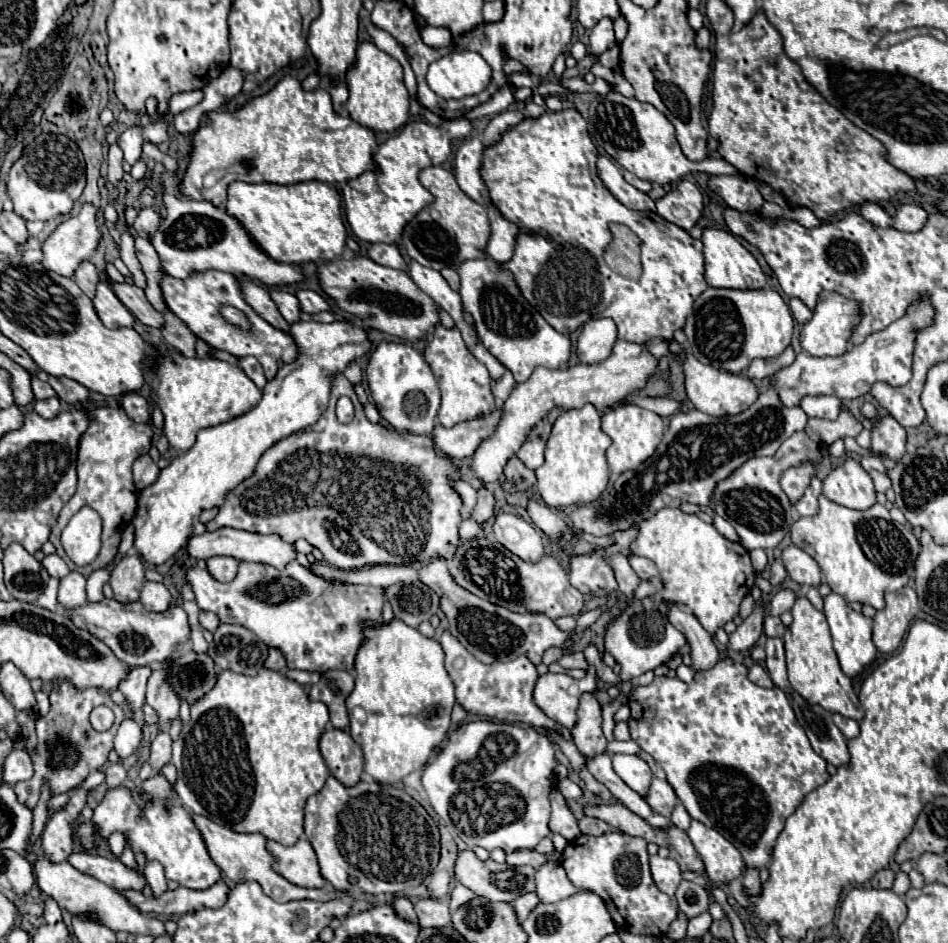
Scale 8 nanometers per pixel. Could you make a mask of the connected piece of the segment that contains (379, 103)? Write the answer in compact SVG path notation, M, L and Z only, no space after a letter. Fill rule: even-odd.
M363 42L357 46L355 62L349 66L345 74L349 86L347 110L351 120L373 128L375 132L395 132L409 118L409 94L403 84L403 68L401 64L379 50L373 42Z

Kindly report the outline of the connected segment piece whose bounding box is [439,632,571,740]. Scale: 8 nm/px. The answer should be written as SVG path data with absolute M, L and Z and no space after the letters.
M449 632L441 634L439 644L445 652L445 668L455 684L457 704L461 704L467 712L485 716L489 720L499 720L499 722L523 722L533 728L553 728L561 732L567 740L571 740L569 730L559 726L551 718L547 718L543 710L539 710L539 706L533 702L533 688L535 688L539 674L529 658L519 656L509 662L483 664L473 654L469 654L461 646L461 642L455 640Z

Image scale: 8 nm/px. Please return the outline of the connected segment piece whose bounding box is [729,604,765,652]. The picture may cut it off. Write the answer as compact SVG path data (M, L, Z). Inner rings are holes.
M757 604L757 608L753 610L753 614L749 618L743 620L743 624L729 636L729 648L735 652L743 652L749 650L751 646L755 646L755 642L759 640L761 632L763 632L763 608L761 604Z

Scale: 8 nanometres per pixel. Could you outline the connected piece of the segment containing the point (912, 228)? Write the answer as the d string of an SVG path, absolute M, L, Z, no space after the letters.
M905 204L897 210L893 218L893 228L903 232L917 232L925 226L925 222L927 222L927 212L921 206Z

